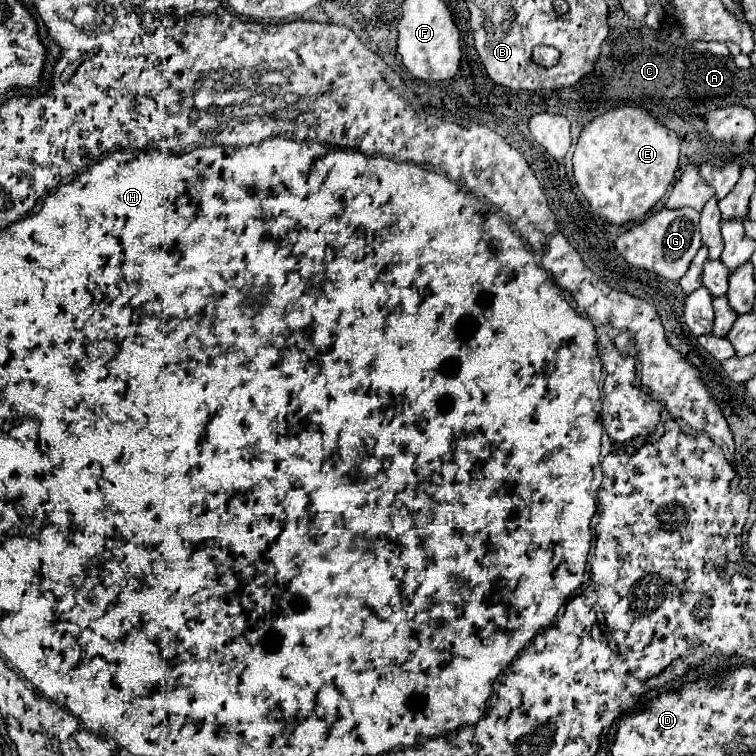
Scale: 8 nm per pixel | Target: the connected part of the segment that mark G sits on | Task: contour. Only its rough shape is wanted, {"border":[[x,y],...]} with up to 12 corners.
{"border":[[662,209],[616,239],[636,269],[678,283],[700,213]]}

